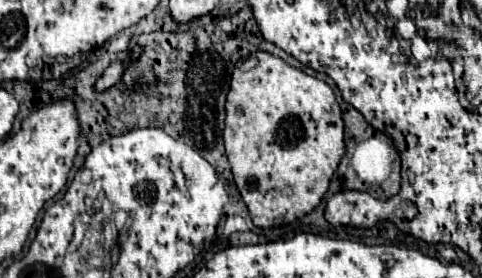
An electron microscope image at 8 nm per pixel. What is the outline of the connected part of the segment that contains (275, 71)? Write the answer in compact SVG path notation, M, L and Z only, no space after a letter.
M258 52L256 58L258 64L252 70L236 68L232 74L226 98L224 146L236 186L254 226L272 228L278 220L292 222L310 214L320 204L344 156L344 122L334 90L326 82L288 66L282 58L268 52Z

